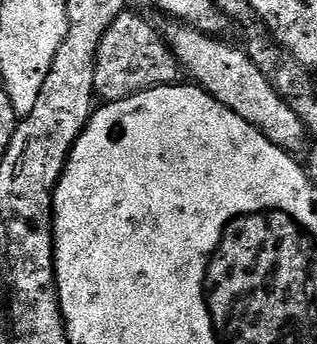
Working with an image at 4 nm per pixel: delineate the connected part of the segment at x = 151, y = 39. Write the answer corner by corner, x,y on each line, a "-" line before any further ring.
141,16
136,21
122,19
117,29
106,34
106,58
99,62
99,94
106,98
106,103
120,102
122,98
156,86
171,86
180,79
177,77
183,74
183,67
160,29
156,30

